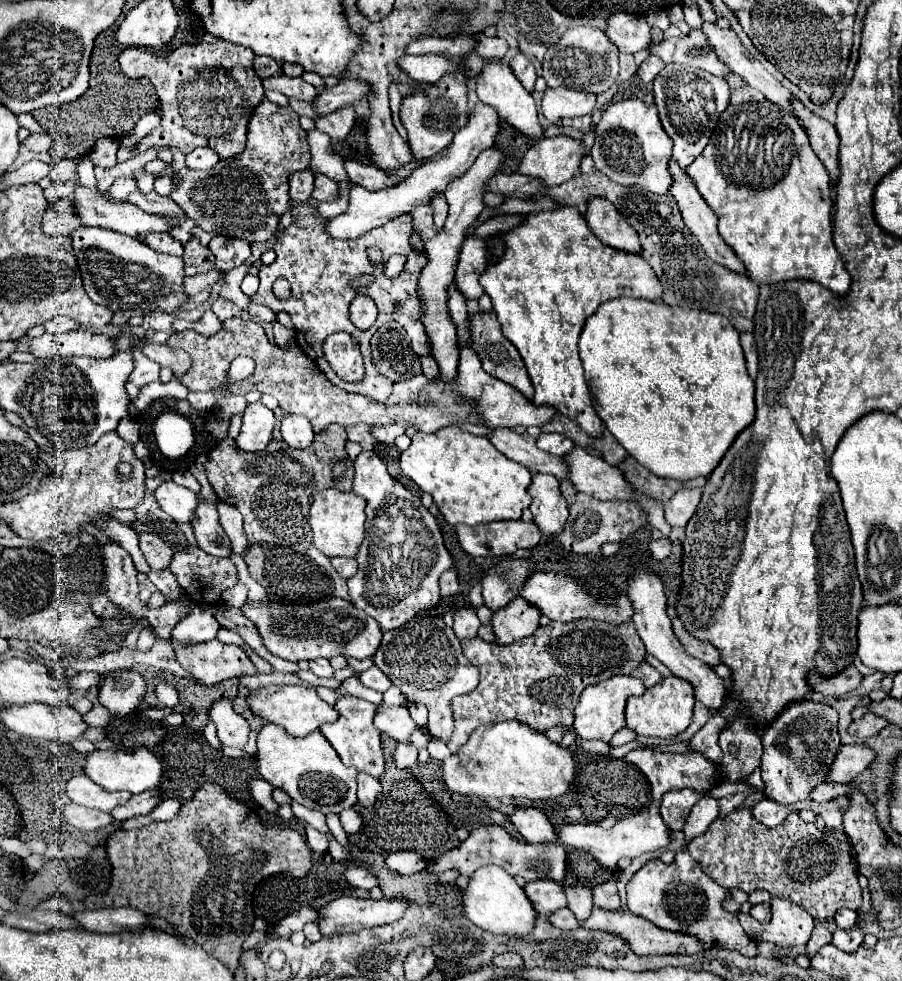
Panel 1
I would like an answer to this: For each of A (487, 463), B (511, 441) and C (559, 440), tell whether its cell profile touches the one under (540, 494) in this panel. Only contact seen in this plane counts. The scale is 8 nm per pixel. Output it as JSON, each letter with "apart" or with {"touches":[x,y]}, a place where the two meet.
{"A":{"touches":[528,492]},"B":{"touches":[547,473]},"C":"apart"}

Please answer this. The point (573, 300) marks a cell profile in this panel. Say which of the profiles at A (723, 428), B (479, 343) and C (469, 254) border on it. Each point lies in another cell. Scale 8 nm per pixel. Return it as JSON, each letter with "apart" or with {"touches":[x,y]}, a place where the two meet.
{"A":{"touches":[579,355]},"B":{"touches":[516,349]},"C":{"touches":[492,264]}}

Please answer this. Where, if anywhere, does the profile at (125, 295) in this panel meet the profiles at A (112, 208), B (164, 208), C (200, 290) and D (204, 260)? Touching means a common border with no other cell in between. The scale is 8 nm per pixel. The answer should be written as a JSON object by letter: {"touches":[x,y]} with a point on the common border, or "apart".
{"A":{"touches":[110,229]},"B":"apart","C":{"touches":[183,294]},"D":{"touches":[183,267]}}

